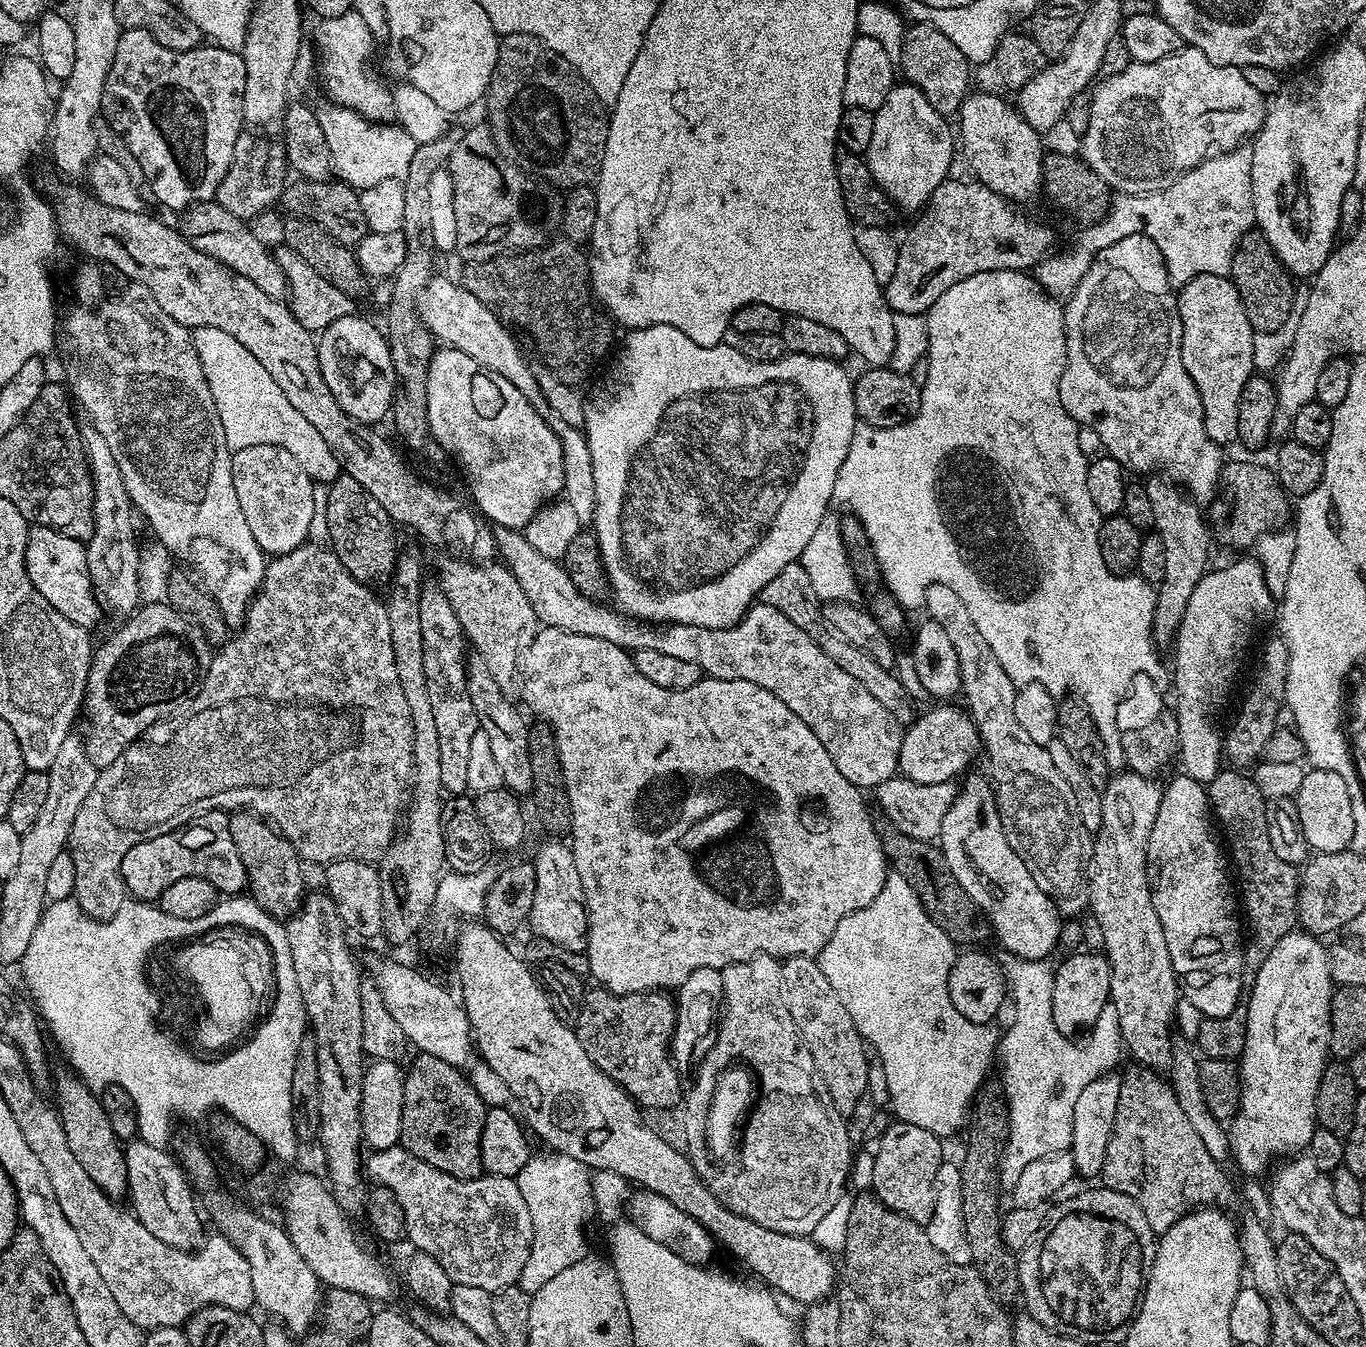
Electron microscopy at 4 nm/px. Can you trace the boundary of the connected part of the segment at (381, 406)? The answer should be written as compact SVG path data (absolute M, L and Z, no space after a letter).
M360 314L338 318L327 329L319 333L318 362L334 402L350 414L360 424L379 425L379 420L393 411L393 399L398 383L391 350L388 349L388 337L378 327L375 328Z

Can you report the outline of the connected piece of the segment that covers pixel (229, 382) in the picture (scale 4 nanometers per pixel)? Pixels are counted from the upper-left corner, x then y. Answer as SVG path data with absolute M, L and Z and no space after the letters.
M198 327L193 329L192 344L206 374L207 386L214 396L226 446L233 453L260 443L269 443L282 447L296 458L317 485L329 486L338 479L342 473L340 463L338 458L334 458L330 446L326 446L322 434L318 434L318 430L314 430L314 426L310 426L310 422L306 422L306 418L290 406L282 386L270 378L270 370L266 370L266 366L262 366L262 362L258 362L258 358L254 358L242 342L238 342L238 338L214 327Z

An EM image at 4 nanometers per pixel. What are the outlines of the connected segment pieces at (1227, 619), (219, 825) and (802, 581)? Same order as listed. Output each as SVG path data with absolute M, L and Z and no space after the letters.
M1255 558L1249 560L1236 560L1229 568L1224 568L1220 572L1220 576L1212 570L1205 571L1204 577L1198 582L1198 586L1194 586L1194 594L1190 594L1190 602L1186 602L1186 614L1182 618L1180 627L1174 633L1174 645L1176 644L1176 736L1180 739L1180 752L1178 748L1178 764L1182 767L1183 775L1190 776L1197 780L1199 784L1207 786L1216 776L1217 772L1222 768L1222 732L1216 729L1216 720L1212 717L1212 711L1219 706L1224 700L1224 695L1232 688L1232 683L1236 680L1236 675L1240 672L1240 659L1244 656L1244 651L1248 648L1248 643L1252 640L1252 635L1256 632L1256 627L1263 622L1268 616L1268 611L1274 608L1274 594L1266 586L1266 578L1264 571L1260 565L1260 561Z
M224 810L215 813L216 824L200 824L204 822L193 822L182 828L175 828L173 832L162 834L158 838L150 838L146 842L138 842L126 853L126 858L122 858L122 878L124 879L125 889L135 899L139 901L156 902L159 901L160 895L174 882L187 876L202 877L212 868L212 860L236 860L238 850L234 846L234 838L230 834L228 825L229 813Z
M799 562L786 566L786 570L779 572L778 578L772 579L760 591L759 599L765 604L774 606L774 610L782 610L782 614L786 614L786 618L790 618L790 622L794 622L794 626L806 630L806 634L810 634L812 641L825 652L830 658L830 662L834 662L834 666L846 670L846 674L850 674L850 678L858 678L858 682L862 682L866 686L866 690L870 690L870 694L874 694L874 698L878 698L878 702L882 702L882 706L886 706L886 710L890 710L890 714L899 724L902 726L911 724L914 719L912 700L908 697L903 682L898 677L891 676L893 673L889 669L878 666L874 657L858 650L858 646L845 644L825 624L822 601L818 598L818 594L814 594L814 586L810 582L810 577Z

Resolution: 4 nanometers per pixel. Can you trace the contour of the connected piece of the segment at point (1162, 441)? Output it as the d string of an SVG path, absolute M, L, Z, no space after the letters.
M1143 232L1122 238L1114 242L1114 246L1106 246L1095 258L1086 270L1086 274L1078 282L1074 294L1068 297L1063 305L1064 310L1064 333L1066 334L1066 366L1060 379L1060 401L1075 420L1077 425L1085 429L1092 428L1094 435L1100 439L1100 444L1105 453L1114 457L1119 464L1129 473L1144 472L1143 474L1163 474L1167 479L1175 482L1187 495L1196 502L1208 502L1216 495L1216 488L1220 485L1220 469L1224 467L1225 457L1220 457L1221 445L1215 444L1206 434L1204 415L1202 414L1202 402L1190 374L1182 366L1182 322L1180 311L1176 305L1178 296L1174 291L1174 285L1168 281L1168 271L1164 265L1162 254L1158 246L1149 236Z

